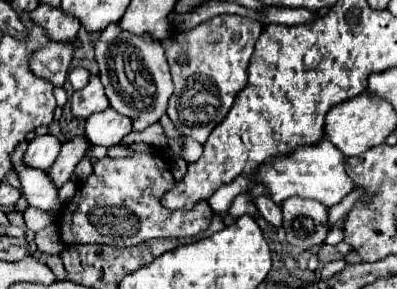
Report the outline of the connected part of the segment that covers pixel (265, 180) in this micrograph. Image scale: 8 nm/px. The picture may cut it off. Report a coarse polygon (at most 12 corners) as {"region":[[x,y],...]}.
{"region":[[326,140],[268,158],[208,200],[226,212],[252,186],[276,204],[300,196],[338,204],[354,184]]}

